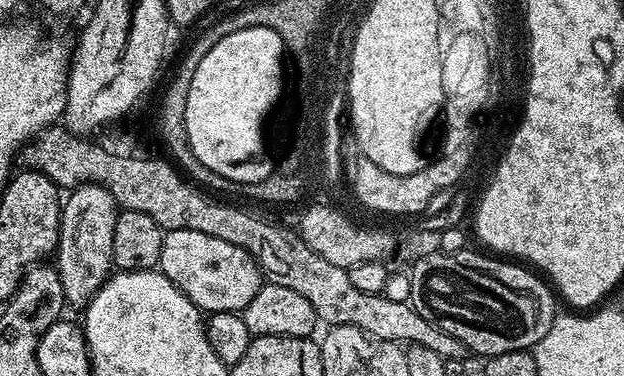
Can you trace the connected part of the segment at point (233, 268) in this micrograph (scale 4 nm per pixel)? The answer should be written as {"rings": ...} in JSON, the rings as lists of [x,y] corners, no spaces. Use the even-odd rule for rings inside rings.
{"rings":[[[199,230],[166,231],[159,270],[205,314],[244,313],[263,283],[261,267],[251,254],[247,254],[247,250],[231,246],[231,242],[223,242],[223,238],[199,234]]]}

